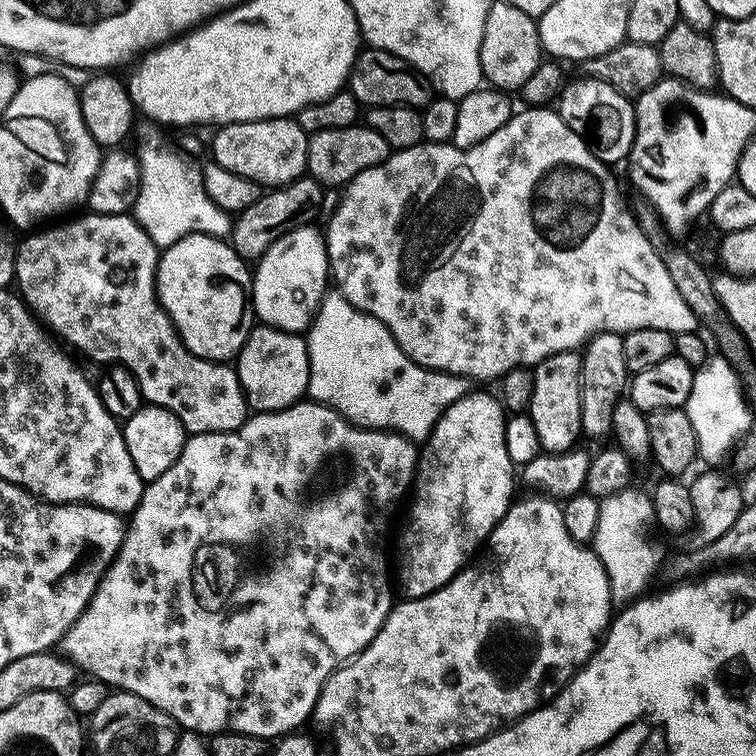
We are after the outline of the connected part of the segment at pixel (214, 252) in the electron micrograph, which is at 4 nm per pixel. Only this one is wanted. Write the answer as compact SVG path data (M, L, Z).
M195 232L163 249L156 266L156 295L172 320L176 333L180 335L181 342L195 356L203 360L228 362L239 356L254 327L252 278L249 265L227 239Z

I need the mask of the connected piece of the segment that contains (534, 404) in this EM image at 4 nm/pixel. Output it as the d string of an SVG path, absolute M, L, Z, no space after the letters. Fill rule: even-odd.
M575 351L559 352L547 356L535 365L532 373L532 399L526 405L532 417L534 430L538 430L540 447L544 452L566 452L573 447L576 435L580 436L580 356Z

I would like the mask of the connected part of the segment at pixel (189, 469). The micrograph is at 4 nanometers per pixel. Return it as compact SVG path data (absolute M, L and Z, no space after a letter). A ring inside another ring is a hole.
M297 402L281 412L249 415L244 425L234 432L189 435L176 464L145 487L144 497L131 513L120 553L101 576L88 608L64 635L63 651L83 671L85 668L89 677L121 692L133 692L172 717L181 729L196 734L241 732L261 738L280 738L295 733L299 729L296 727L313 715L316 699L328 675L336 671L341 662L355 658L376 637L394 607L392 588L388 585L384 539L388 536L388 519L396 503L403 498L404 491L406 496L413 487L418 463L417 445L399 432L357 426L335 408L315 402L304 403Z

